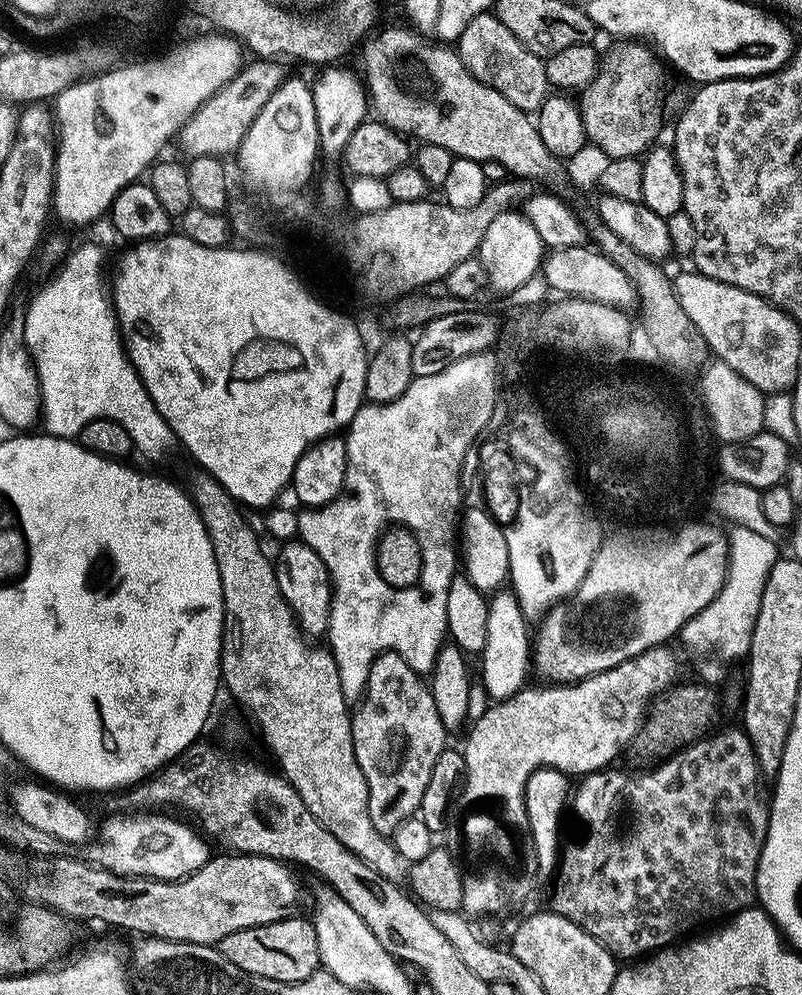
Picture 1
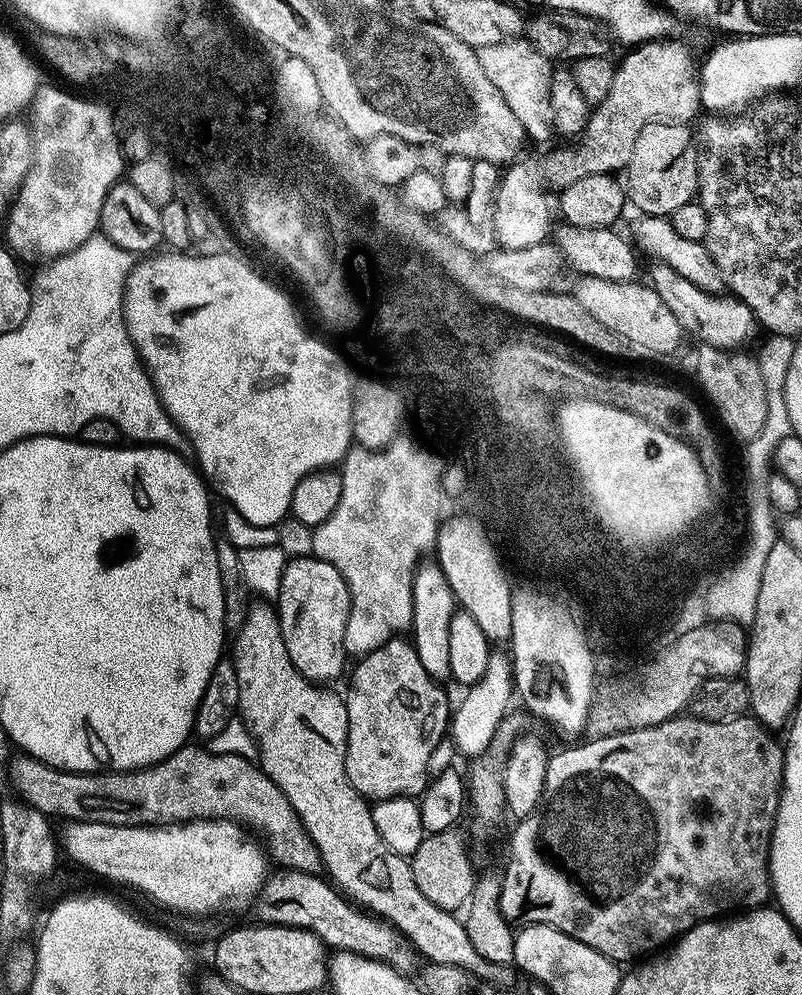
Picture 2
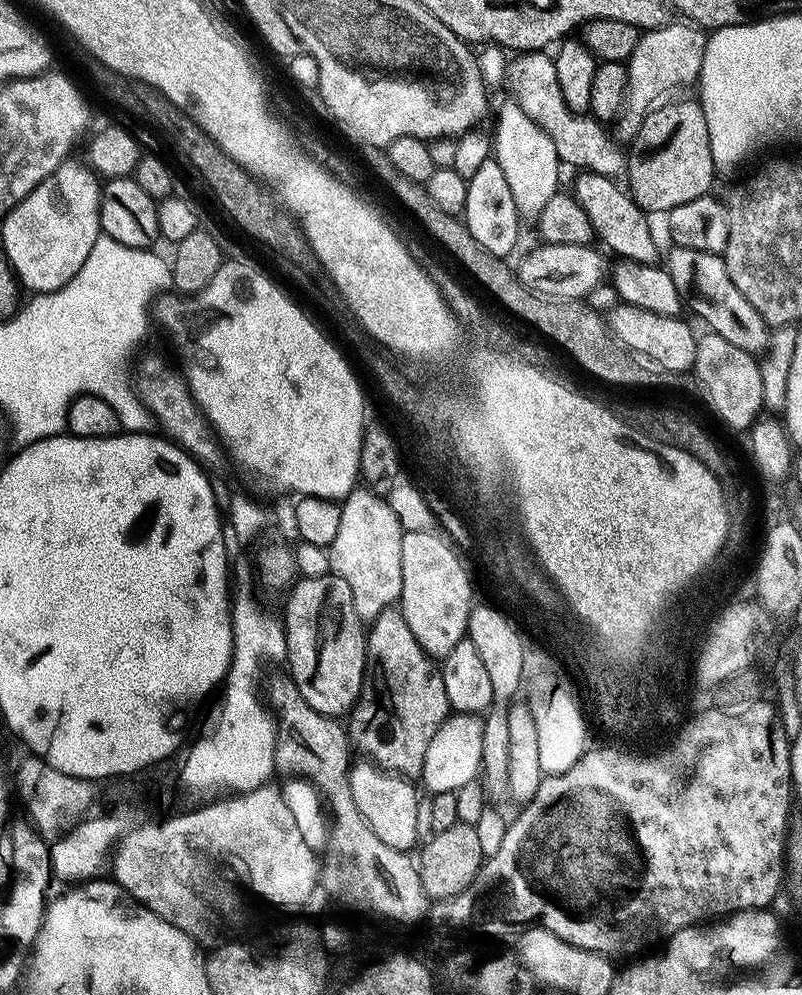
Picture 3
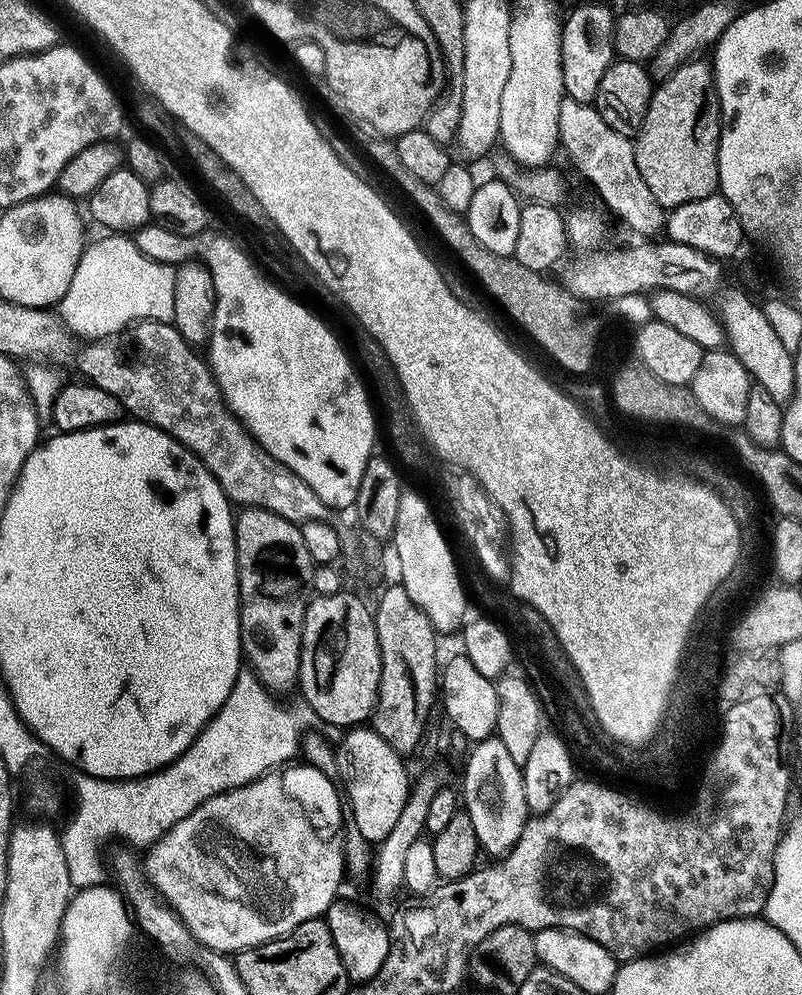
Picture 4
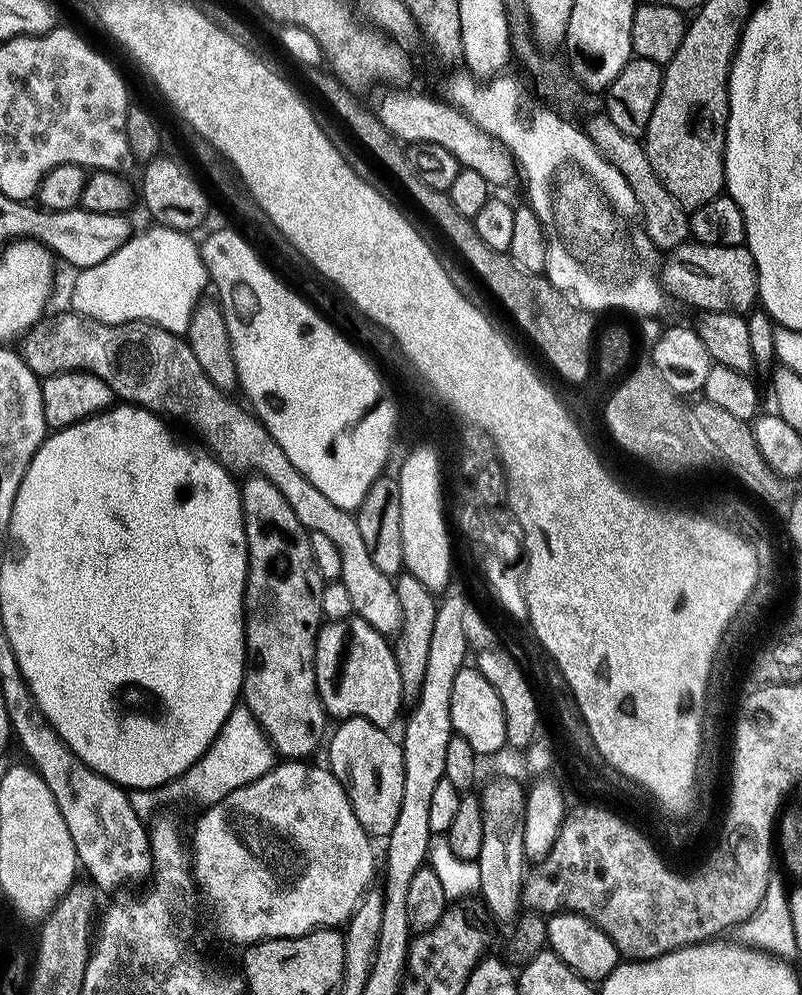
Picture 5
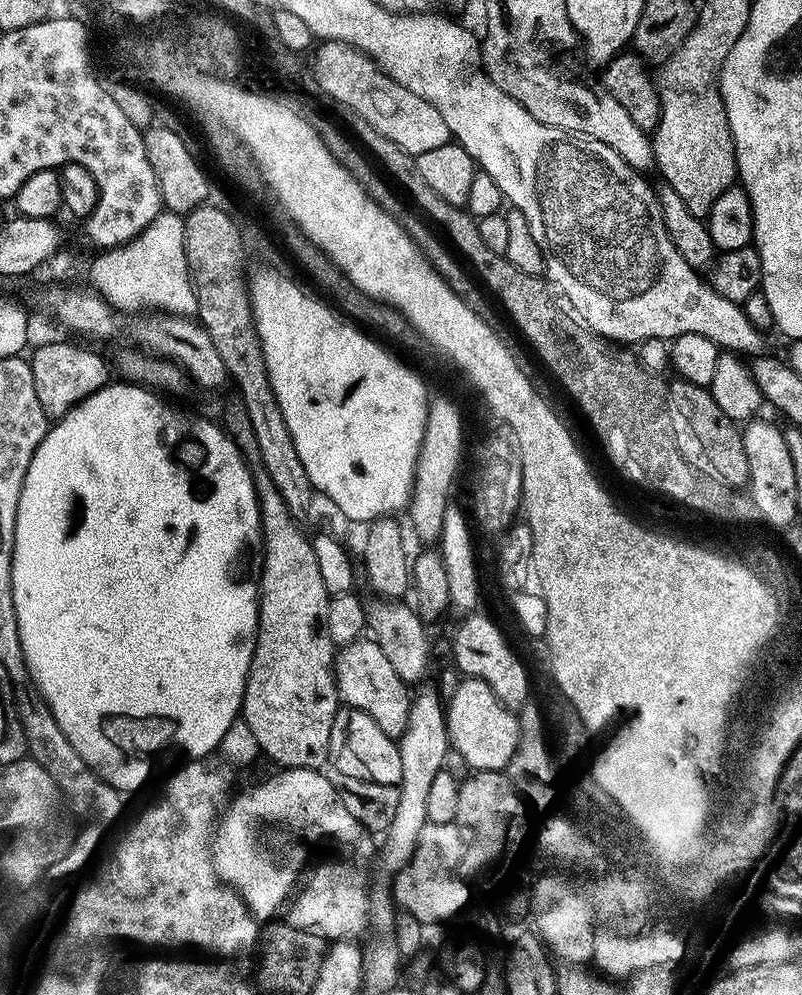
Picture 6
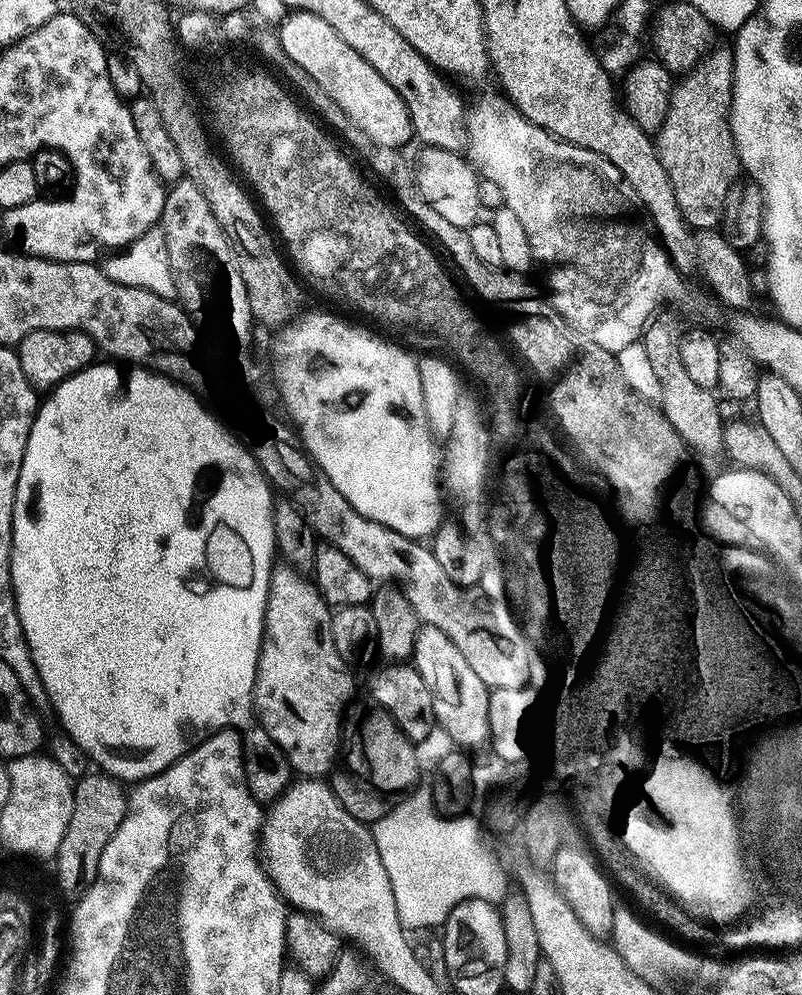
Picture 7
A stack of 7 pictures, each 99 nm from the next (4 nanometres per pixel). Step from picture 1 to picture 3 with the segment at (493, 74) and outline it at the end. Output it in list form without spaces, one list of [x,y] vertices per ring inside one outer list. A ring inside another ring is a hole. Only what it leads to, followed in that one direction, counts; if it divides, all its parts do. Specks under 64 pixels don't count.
[[[547,51],[526,52],[515,57],[507,65],[506,84],[512,87],[511,95],[526,112],[550,136],[557,151],[561,165],[620,178],[626,172],[625,149],[616,148],[617,141],[610,135],[601,121],[588,114],[577,114],[566,106],[566,98],[562,98],[562,86],[558,86],[555,59]]]

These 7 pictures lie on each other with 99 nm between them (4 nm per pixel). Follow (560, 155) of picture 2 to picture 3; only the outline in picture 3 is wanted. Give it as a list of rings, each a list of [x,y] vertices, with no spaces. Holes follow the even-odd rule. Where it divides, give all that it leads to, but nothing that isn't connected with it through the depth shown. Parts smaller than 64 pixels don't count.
[[[687,22],[654,28],[641,35],[638,46],[634,46],[634,54],[626,62],[628,98],[622,115],[614,124],[617,132],[615,135],[621,141],[624,139],[624,142],[631,142],[634,139],[645,116],[667,97],[664,95],[671,88],[676,88],[679,84],[695,85],[699,81],[707,41],[705,29]]]

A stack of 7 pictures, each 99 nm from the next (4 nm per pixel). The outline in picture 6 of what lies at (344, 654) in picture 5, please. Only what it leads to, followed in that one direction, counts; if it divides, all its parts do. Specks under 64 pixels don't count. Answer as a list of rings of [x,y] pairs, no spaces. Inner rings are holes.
[[[359,638],[343,645],[335,653],[336,684],[329,690],[333,705],[346,712],[361,712],[374,721],[382,734],[395,737],[402,730],[406,718],[406,687],[404,680],[394,674],[394,666],[371,638]]]

